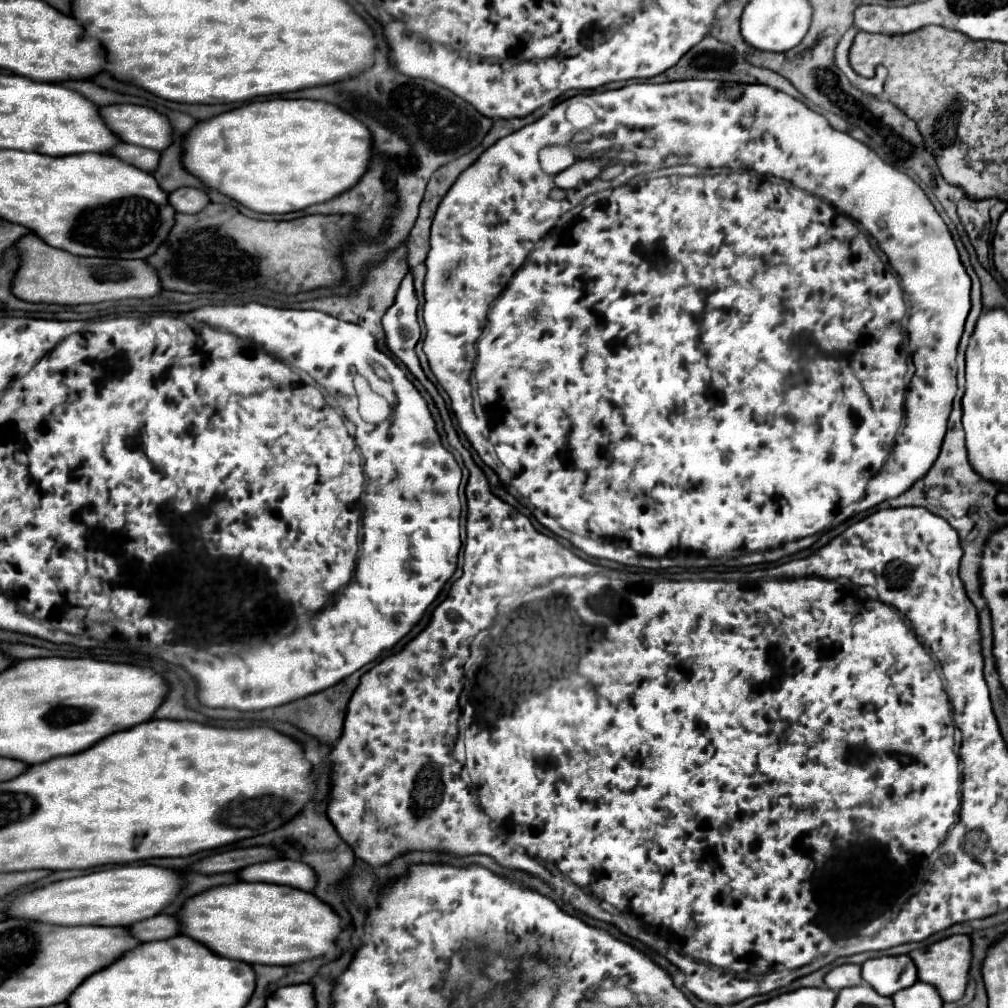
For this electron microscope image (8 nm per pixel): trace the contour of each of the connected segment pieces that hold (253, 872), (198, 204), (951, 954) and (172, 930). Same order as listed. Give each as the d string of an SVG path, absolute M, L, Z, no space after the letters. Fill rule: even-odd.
M277 858L277 860L245 866L237 872L237 878L243 882L283 884L283 886L305 890L305 892L311 892L311 888L315 888L315 876L311 876L311 868L307 868L307 864L299 864L287 858Z
M179 188L171 192L167 200L175 208L175 212L183 212L183 214L197 214L209 204L209 198L205 196L205 192L197 188Z
M949 936L943 938L923 950L913 950L909 952L909 958L913 960L917 968L917 980L931 984L937 988L939 996L943 1002L957 1002L967 986L969 978L969 964L971 964L971 940L969 936Z
M153 916L149 920L141 920L129 926L131 936L135 936L141 942L153 942L153 940L167 940L179 934L179 922L175 916Z

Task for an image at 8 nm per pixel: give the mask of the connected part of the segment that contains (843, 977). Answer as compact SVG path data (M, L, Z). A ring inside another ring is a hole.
M857 964L835 966L825 974L823 980L825 980L827 988L831 988L831 990L857 986L857 984L861 984L861 966L857 966Z

